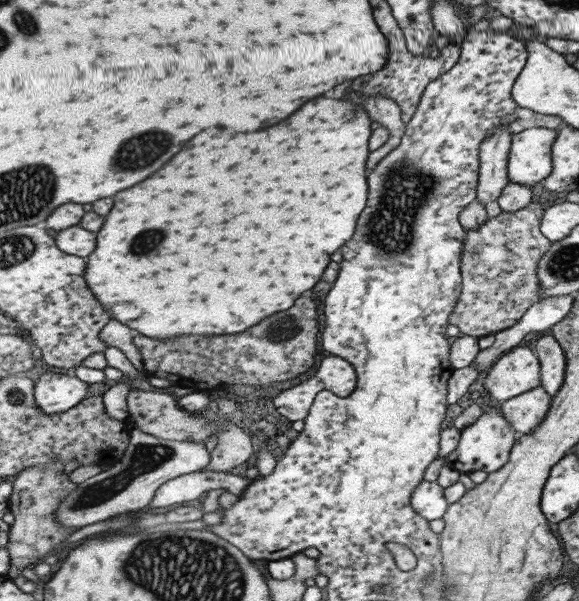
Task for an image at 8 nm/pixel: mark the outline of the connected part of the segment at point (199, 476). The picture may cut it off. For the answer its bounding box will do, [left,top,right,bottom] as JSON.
[149,470,251,508]

